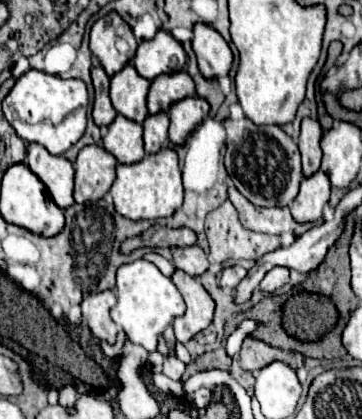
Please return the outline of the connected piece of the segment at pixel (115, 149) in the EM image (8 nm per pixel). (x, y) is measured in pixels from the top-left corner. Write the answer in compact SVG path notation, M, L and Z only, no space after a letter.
M117 115L115 121L109 125L107 135L103 137L103 147L125 165L137 163L145 157L143 151L143 127Z

